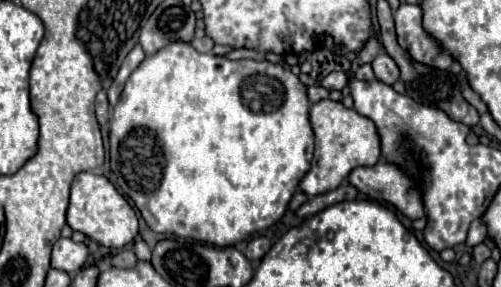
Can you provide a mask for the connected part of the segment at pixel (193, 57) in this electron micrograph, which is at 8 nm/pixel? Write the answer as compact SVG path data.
M176 42L168 48L156 52L156 56L146 56L144 62L130 74L122 96L112 112L110 124L110 168L114 172L116 184L120 190L134 202L140 210L146 224L158 234L174 234L180 238L192 238L200 242L208 242L212 246L234 246L242 240L248 240L252 234L270 228L278 222L298 186L302 176L308 172L314 152L314 136L308 124L308 96L306 86L300 82L296 74L290 70L272 64L272 62L254 62L254 60L226 60L216 54L196 52L190 44Z

